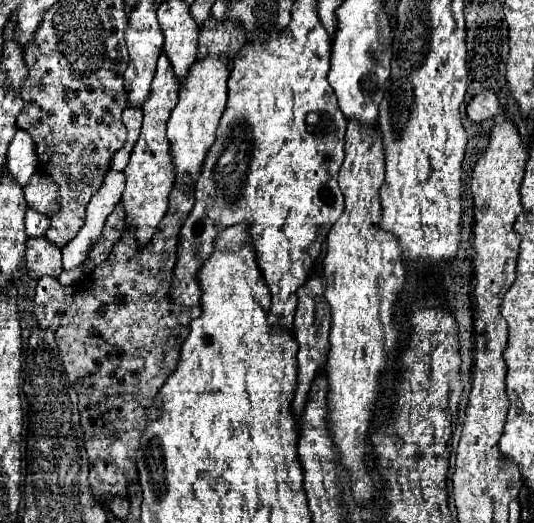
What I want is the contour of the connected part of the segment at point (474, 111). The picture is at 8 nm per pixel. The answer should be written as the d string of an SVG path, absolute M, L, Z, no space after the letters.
M483 91L479 95L475 95L471 99L471 103L467 105L467 117L473 119L491 119L495 117L499 111L499 101L495 97L495 93L491 91Z

